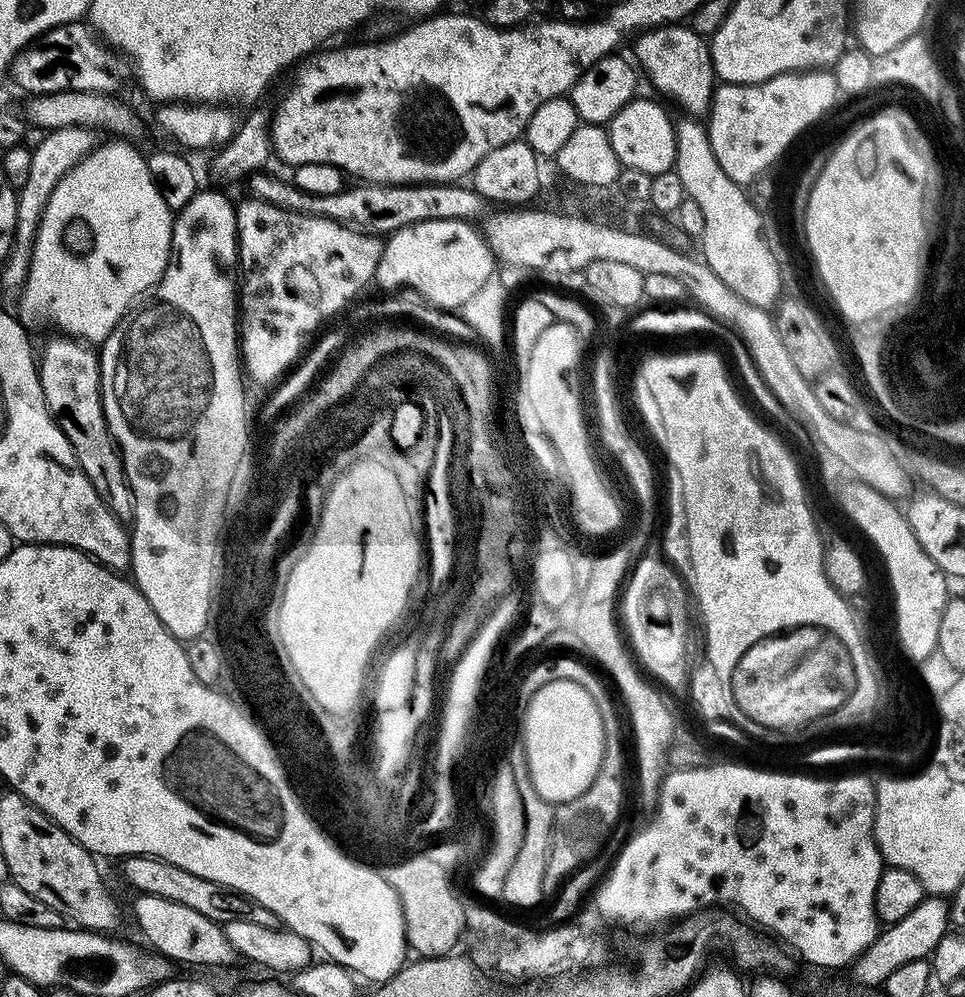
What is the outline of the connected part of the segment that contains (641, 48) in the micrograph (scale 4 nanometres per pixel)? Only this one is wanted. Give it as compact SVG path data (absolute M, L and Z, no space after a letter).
M664 24L639 33L634 39L631 55L645 72L651 84L662 94L668 94L685 115L696 119L711 111L716 89L711 49L707 41L686 24Z

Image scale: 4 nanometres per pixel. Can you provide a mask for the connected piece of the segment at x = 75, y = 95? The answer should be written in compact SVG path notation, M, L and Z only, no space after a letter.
M59 91L58 94L31 97L27 101L24 116L31 125L43 128L45 131L82 127L99 131L106 130L118 135L115 137L126 140L144 137L145 122L126 103L118 99L120 98L101 92Z

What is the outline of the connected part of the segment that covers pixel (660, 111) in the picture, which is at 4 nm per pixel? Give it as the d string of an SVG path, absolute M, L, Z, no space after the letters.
M633 98L614 118L608 121L606 127L610 146L614 146L614 154L618 154L621 165L634 170L643 170L645 174L657 176L663 172L673 171L676 167L676 126L673 117L668 117L668 112L660 104L655 104L652 100L640 100Z

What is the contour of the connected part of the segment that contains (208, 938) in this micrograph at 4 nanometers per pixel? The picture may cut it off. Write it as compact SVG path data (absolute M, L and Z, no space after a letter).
M137 895L135 899L132 916L136 919L141 934L148 939L147 947L151 951L177 965L197 964L200 968L228 968L232 963L237 963L236 951L227 941L223 927L198 914L198 910L190 910L190 906L182 906L182 902L170 902L170 898Z

